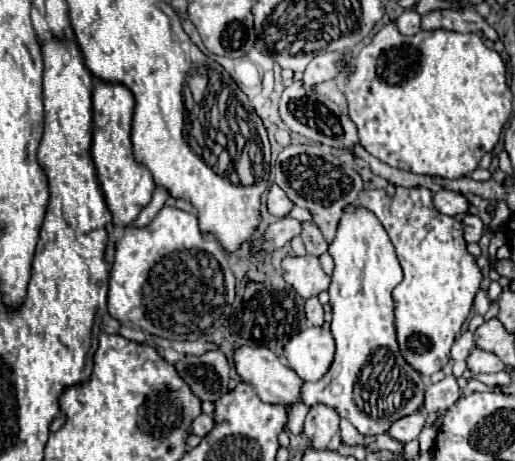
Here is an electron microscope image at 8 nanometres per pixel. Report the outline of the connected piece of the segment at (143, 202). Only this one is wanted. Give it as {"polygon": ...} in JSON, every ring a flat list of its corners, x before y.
{"polygon":[[99,82,93,90,93,144,91,158,97,170,97,180,101,184,105,204,113,214,115,226,129,226,141,210,151,202,155,192,155,182,151,174,135,162,131,148,131,118,133,118,133,94,123,84]]}

